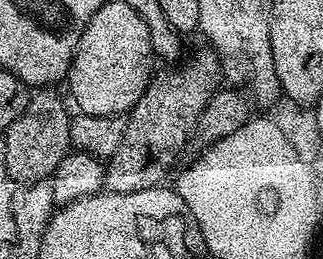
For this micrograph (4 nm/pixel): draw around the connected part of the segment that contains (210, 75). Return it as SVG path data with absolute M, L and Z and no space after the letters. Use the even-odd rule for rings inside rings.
M204 50L194 59L166 66L169 67L166 71L161 71L158 75L156 72L150 78L143 97L139 97L132 111L128 112L119 149L115 149L115 153L108 156L104 164L104 186L110 192L128 193L134 187L142 191L160 187L166 182L165 174L172 169L177 154L180 156L184 152L189 135L223 79L221 60L212 50ZM177 65L178 67L173 67Z

